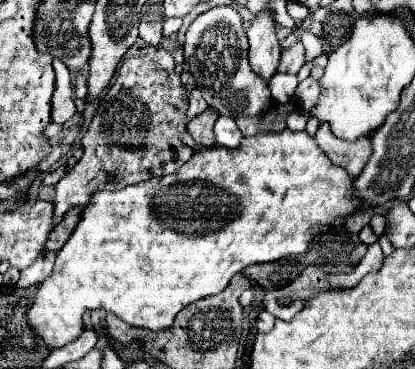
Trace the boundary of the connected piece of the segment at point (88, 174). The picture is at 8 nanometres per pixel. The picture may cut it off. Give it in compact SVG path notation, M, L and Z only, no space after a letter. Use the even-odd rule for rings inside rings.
M155 48L143 56L127 58L115 74L115 80L103 90L97 112L81 140L83 156L81 160L61 178L55 186L55 224L63 218L67 208L85 206L97 190L121 190L129 184L137 184L155 176L165 176L179 170L187 158L191 158L193 148L181 142L181 136L187 134L187 88L181 84L175 72L175 60L169 50Z

